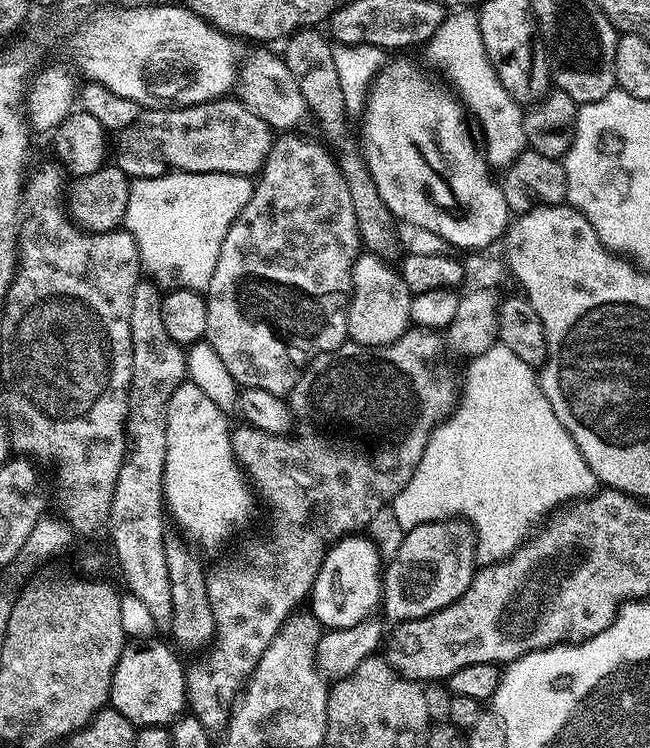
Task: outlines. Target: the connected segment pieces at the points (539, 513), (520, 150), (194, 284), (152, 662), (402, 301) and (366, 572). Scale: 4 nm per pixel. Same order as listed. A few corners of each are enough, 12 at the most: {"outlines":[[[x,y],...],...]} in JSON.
{"outlines":[[[471,357],[390,507],[481,565],[598,481],[533,365]],[[449,11],[428,60],[480,123],[493,169],[525,151],[525,109],[498,78],[480,18]],[[172,171],[132,183],[123,227],[164,290],[207,291],[255,188]],[[160,638],[125,643],[108,698],[133,726],[185,715],[186,664]],[[387,259],[352,263],[349,341],[393,344],[414,293]],[[364,534],[324,553],[310,593],[325,629],[382,604],[382,552]]]}

